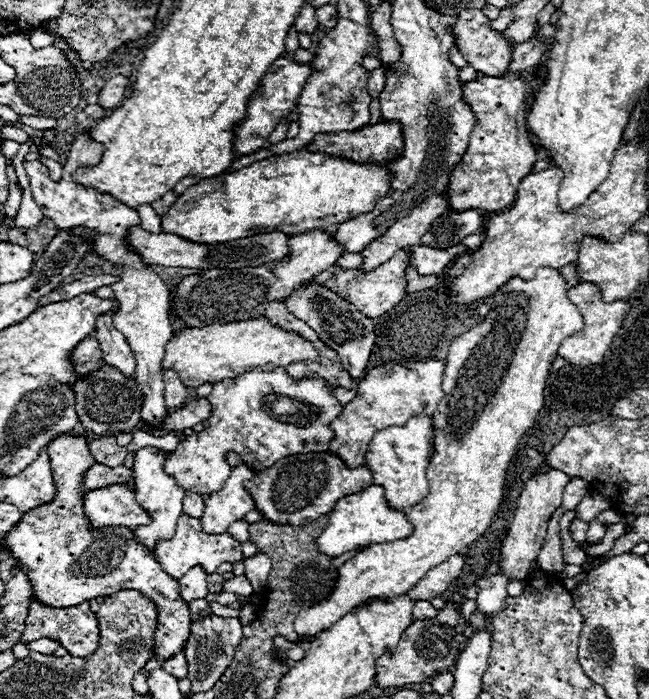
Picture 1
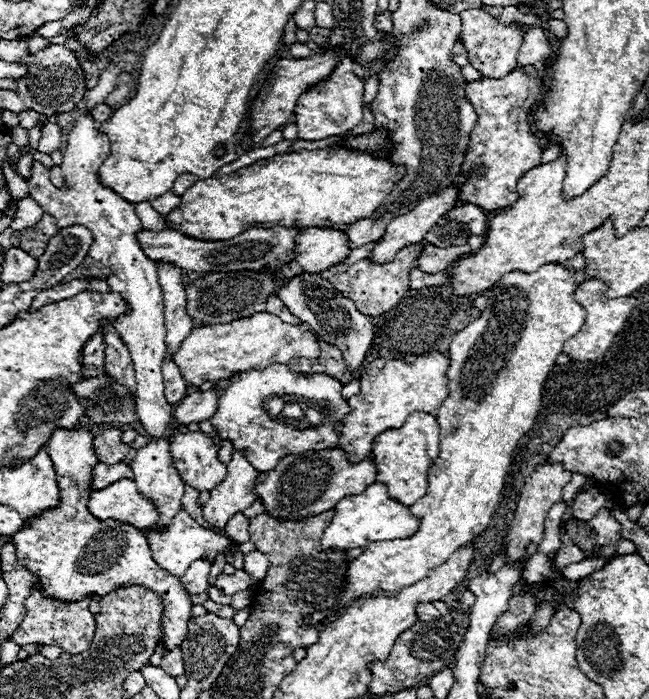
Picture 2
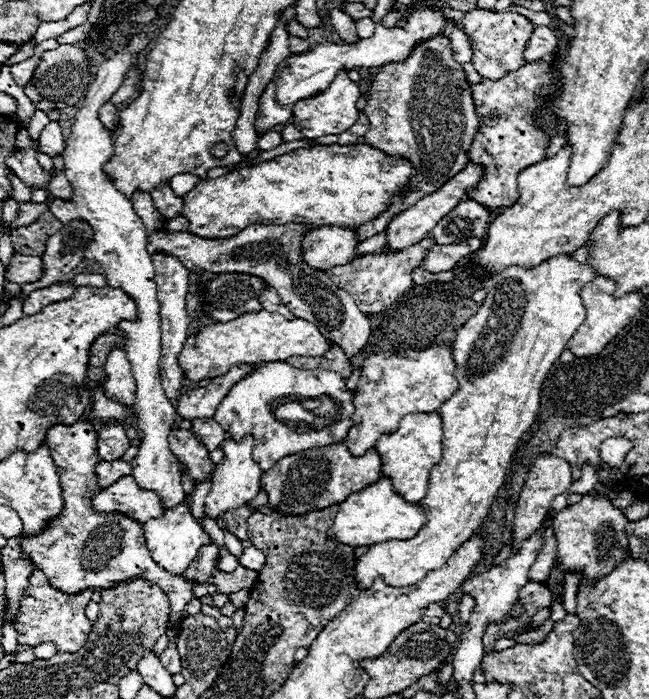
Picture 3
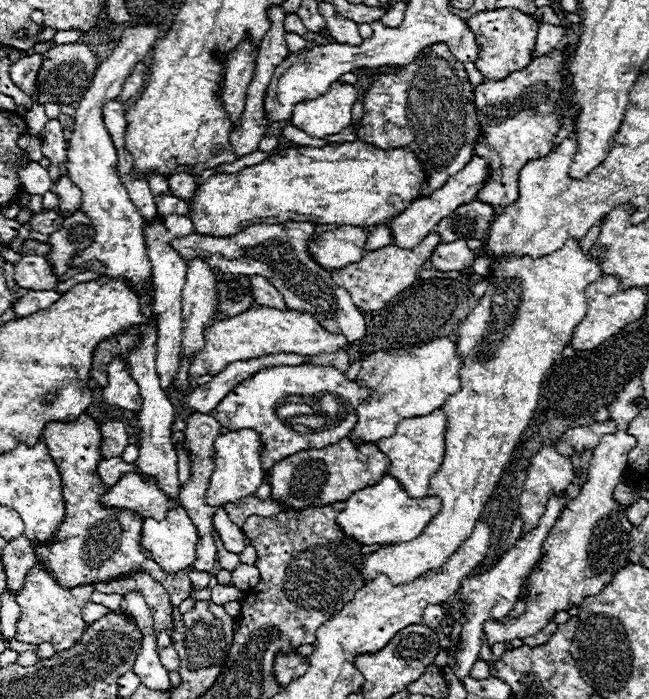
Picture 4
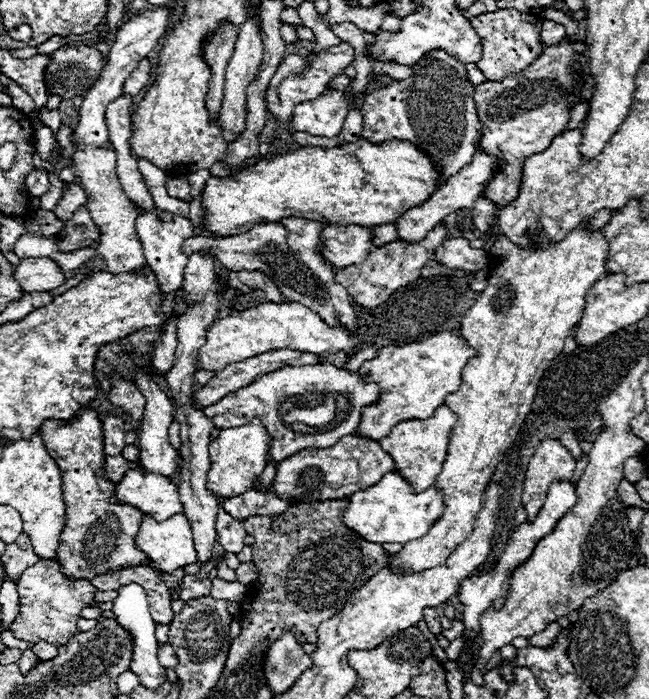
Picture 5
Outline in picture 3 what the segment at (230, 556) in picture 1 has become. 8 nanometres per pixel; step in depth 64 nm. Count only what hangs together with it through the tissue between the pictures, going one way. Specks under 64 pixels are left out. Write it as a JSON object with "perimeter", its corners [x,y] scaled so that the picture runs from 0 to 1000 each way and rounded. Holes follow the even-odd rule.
{"perimeter":[[[274,721],[271,727],[253,732],[250,741],[234,741],[222,750],[222,770],[225,770],[225,784],[231,787],[234,798],[259,818],[265,821],[280,821],[293,804],[305,795],[305,787],[314,778],[324,778],[324,767],[311,758],[311,753],[296,741],[293,730],[284,721]]]}

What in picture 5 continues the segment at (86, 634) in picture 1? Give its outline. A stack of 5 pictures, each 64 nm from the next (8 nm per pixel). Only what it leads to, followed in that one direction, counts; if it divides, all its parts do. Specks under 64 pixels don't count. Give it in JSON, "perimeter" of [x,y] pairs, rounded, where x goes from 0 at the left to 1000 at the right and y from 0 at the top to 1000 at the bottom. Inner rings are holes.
{"perimeter":[[[59,801],[52,810],[40,813],[28,830],[31,850],[31,876],[18,890],[15,901],[25,913],[40,918],[71,916],[83,924],[96,924],[114,907],[120,907],[117,890],[133,864],[145,858],[151,844],[136,830],[102,827],[86,801]]]}

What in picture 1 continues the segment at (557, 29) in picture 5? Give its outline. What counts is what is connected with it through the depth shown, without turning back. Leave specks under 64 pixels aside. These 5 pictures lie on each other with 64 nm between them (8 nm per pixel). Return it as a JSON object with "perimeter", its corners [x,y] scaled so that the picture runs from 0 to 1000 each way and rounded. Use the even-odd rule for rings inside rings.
{"perimeter":[[[820,52],[817,57],[804,60],[804,63],[795,63],[792,69],[792,77],[789,77],[789,92],[786,92],[786,100],[789,106],[798,106],[804,100],[814,100],[817,94],[826,94],[838,77],[838,66],[832,66],[835,60],[829,60],[826,52]]]}

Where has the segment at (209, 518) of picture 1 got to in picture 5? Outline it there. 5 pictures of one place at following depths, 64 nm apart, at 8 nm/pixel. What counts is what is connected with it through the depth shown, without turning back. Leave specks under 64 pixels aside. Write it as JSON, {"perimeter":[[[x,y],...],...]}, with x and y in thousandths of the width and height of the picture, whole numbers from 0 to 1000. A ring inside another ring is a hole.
{"perimeter":[[[394,598],[385,607],[345,612],[324,635],[324,675],[320,675],[320,701],[336,712],[367,710],[385,698],[391,698],[391,684],[398,684],[410,667],[416,644],[416,621],[410,609]]]}

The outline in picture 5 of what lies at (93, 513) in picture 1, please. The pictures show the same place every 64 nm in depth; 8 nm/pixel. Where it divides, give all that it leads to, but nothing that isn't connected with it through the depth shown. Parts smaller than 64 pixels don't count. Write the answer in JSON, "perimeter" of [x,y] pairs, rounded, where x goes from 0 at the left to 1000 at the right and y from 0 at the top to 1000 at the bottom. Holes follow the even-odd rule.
{"perimeter":[[[197,672],[191,684],[179,692],[179,718],[203,721],[222,735],[240,744],[256,744],[271,732],[280,732],[274,715],[274,695],[265,684],[213,672]]]}

